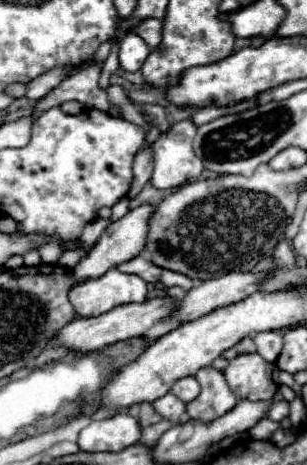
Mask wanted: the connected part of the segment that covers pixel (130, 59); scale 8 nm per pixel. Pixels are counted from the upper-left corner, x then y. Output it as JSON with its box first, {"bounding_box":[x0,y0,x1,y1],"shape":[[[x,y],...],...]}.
{"bounding_box":[120,32,150,72],"shape":[[[128,32],[120,42],[120,66],[126,72],[136,72],[150,54],[150,46],[136,34]]]}

